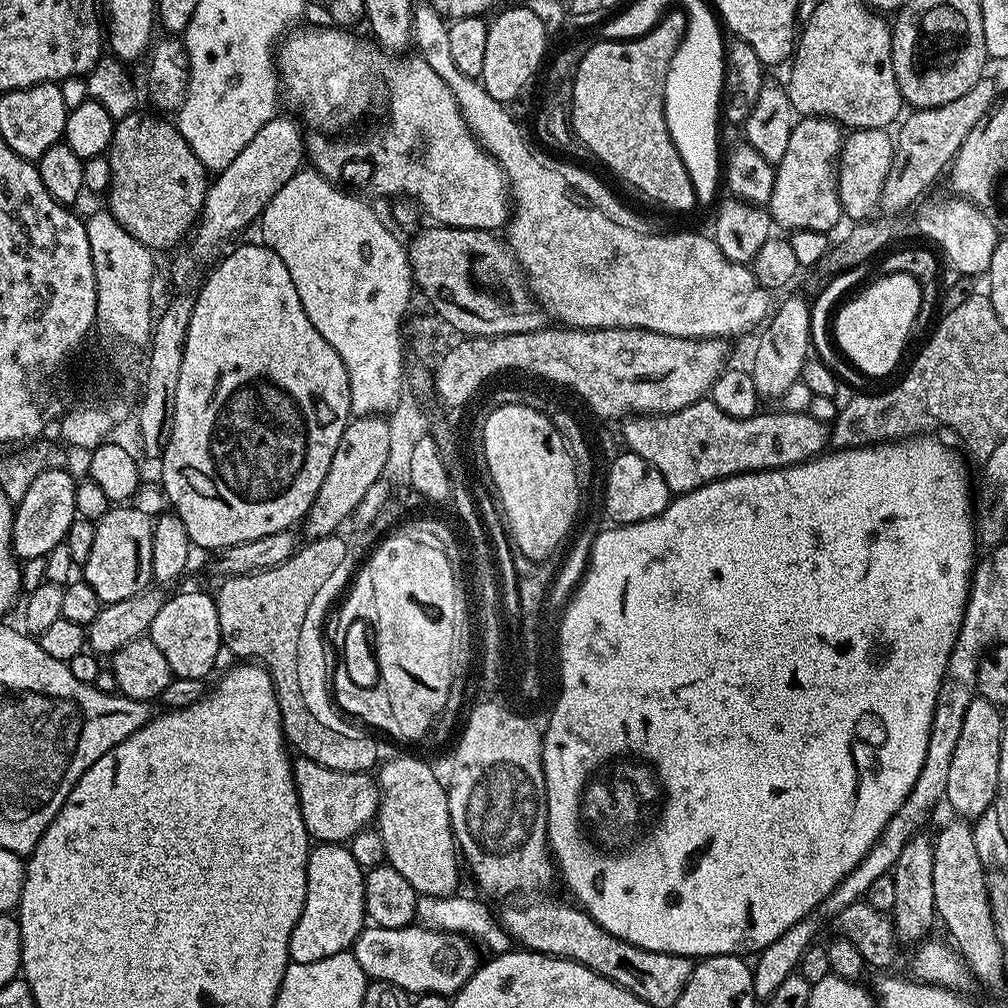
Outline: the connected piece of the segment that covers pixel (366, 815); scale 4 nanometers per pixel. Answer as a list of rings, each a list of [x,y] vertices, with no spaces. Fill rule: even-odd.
[[[297,759],[292,765],[302,822],[313,841],[344,844],[377,819],[380,811],[380,786],[375,775],[367,772],[330,770],[313,760]]]

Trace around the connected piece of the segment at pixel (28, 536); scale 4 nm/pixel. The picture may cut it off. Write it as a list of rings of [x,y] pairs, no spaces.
[[[67,469],[42,472],[16,504],[12,517],[12,551],[17,559],[45,557],[50,549],[67,539],[69,528],[77,519],[75,495],[78,482],[70,473]]]

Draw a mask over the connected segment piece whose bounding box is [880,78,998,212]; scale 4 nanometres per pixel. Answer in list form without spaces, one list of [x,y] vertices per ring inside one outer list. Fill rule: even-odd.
[[[981,78],[962,94],[962,98],[954,98],[954,102],[946,102],[946,106],[937,108],[917,108],[909,111],[909,116],[903,117],[899,125],[900,133],[894,136],[894,151],[892,153],[892,165],[890,174],[886,174],[886,182],[882,186],[882,198],[880,199],[880,208],[888,212],[902,212],[910,207],[936,179],[945,175],[946,169],[951,165],[952,159],[958,154],[962,142],[966,142],[966,134],[974,130],[978,121],[985,119],[988,113],[992,111],[998,100],[998,91],[991,79]]]

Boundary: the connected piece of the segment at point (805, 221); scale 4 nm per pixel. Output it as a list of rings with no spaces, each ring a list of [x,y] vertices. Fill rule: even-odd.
[[[806,116],[797,119],[794,130],[790,134],[790,143],[786,145],[786,154],[782,154],[779,164],[775,165],[776,177],[774,190],[770,194],[770,202],[766,205],[771,213],[773,225],[785,233],[798,230],[818,230],[831,233],[842,221],[840,210],[840,190],[838,187],[838,165],[844,150],[846,132],[835,120],[827,116]]]

